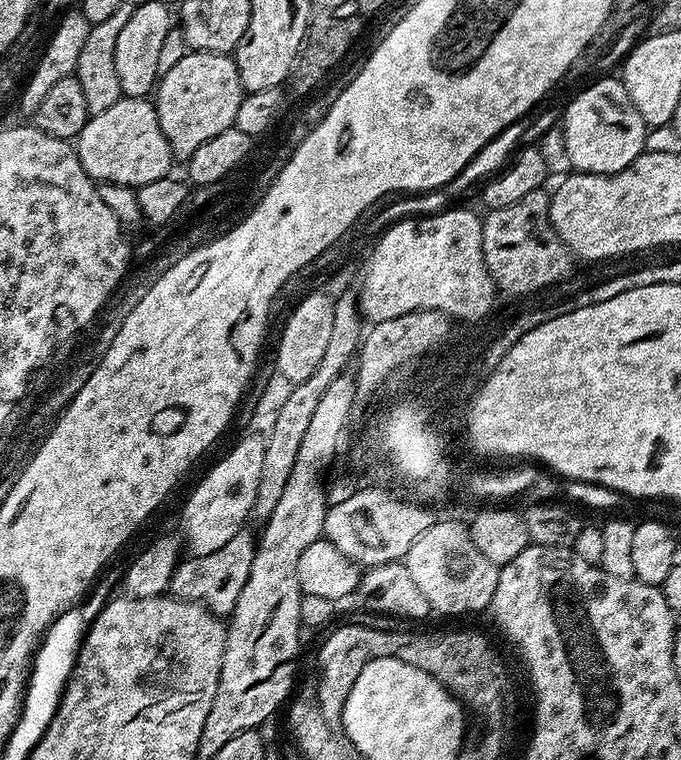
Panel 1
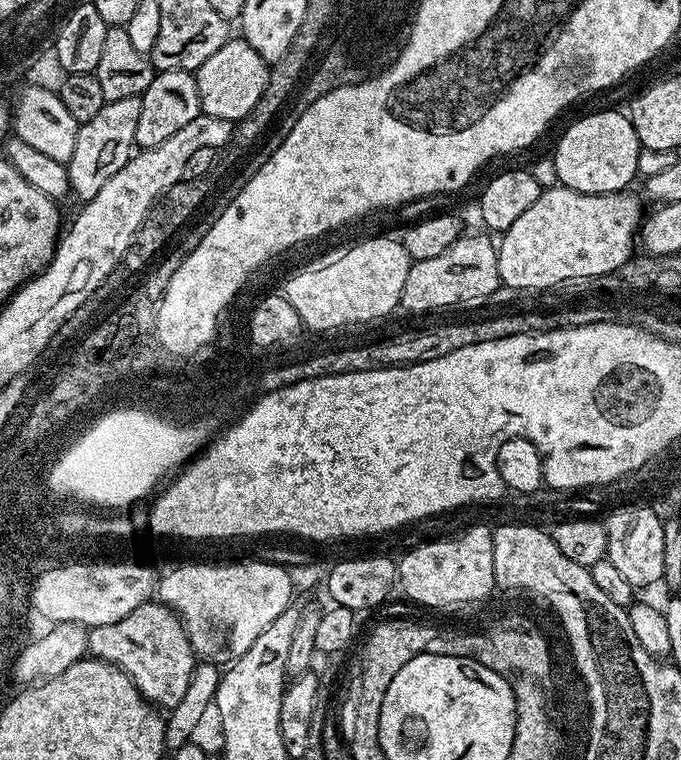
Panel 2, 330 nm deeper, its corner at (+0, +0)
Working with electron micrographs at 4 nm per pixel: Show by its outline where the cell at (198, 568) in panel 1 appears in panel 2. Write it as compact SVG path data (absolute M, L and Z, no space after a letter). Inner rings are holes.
M149 602L130 610L126 618L110 626L87 629L88 652L95 659L105 660L123 670L134 682L149 704L160 710L170 710L182 702L190 674L196 669L198 657L192 651L180 617L166 604Z

